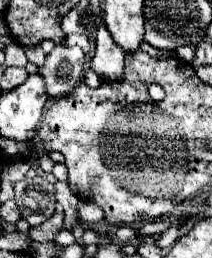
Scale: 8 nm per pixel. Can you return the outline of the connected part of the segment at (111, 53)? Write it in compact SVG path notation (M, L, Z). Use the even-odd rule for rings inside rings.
M105 24L97 28L95 36L95 56L91 60L91 68L103 78L121 78L123 76L123 48L113 40L111 32Z

